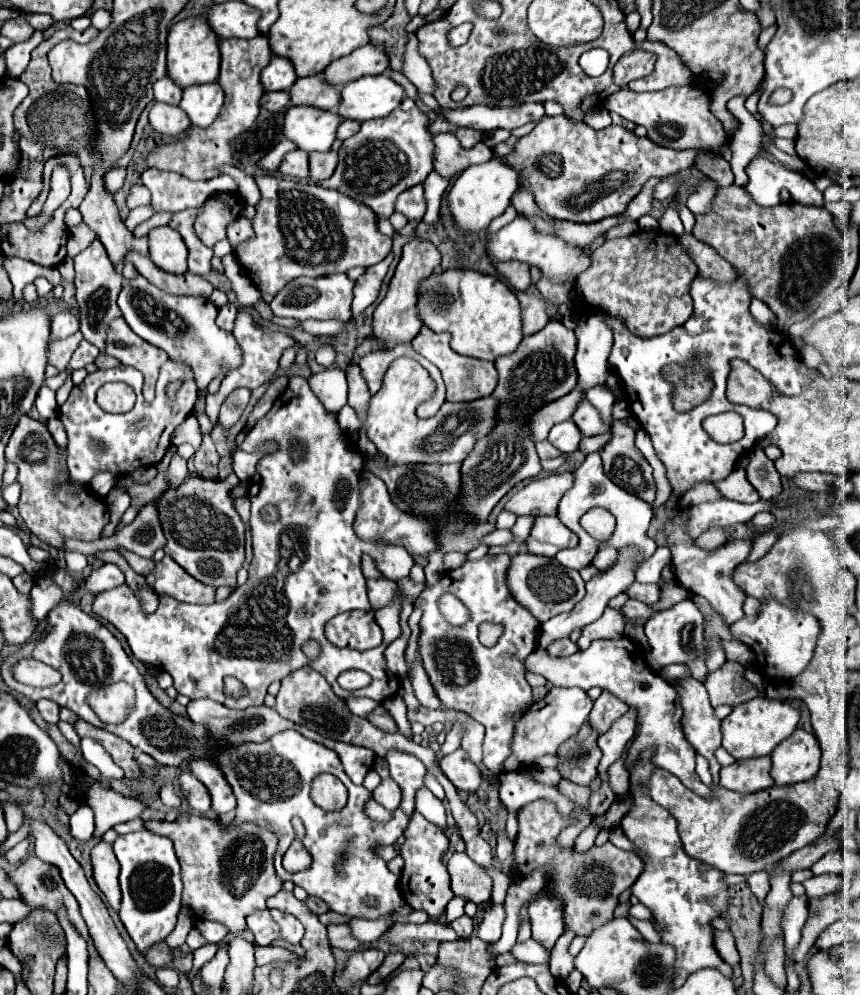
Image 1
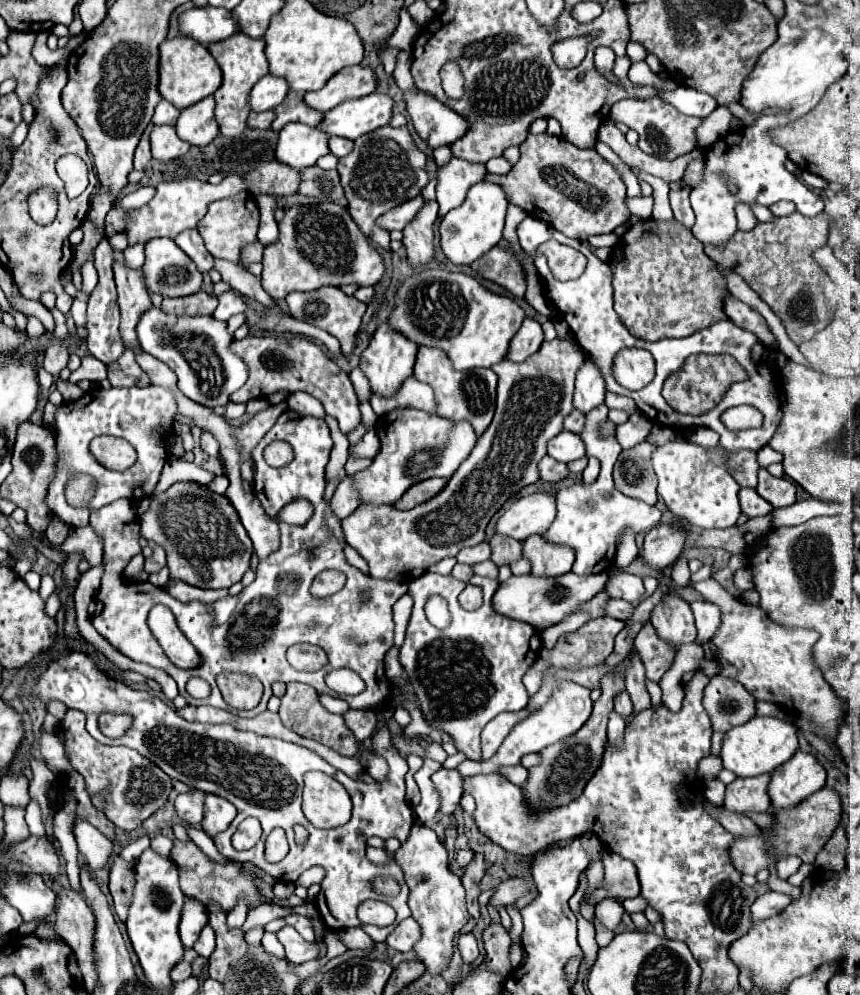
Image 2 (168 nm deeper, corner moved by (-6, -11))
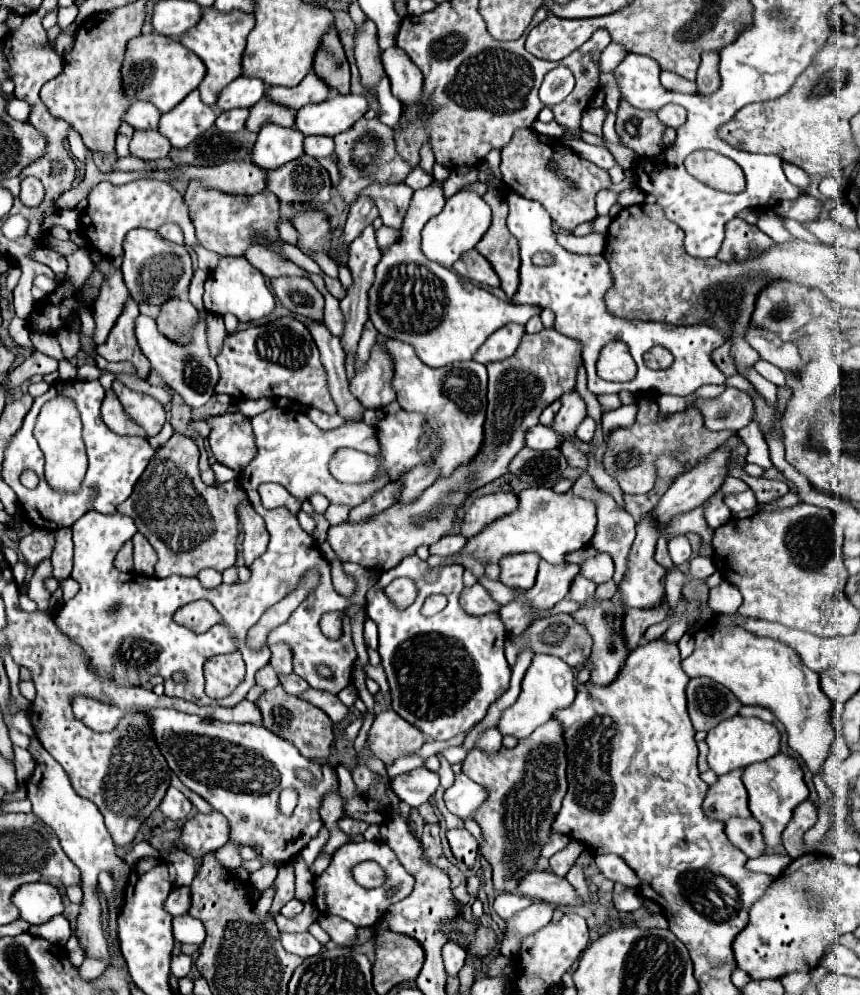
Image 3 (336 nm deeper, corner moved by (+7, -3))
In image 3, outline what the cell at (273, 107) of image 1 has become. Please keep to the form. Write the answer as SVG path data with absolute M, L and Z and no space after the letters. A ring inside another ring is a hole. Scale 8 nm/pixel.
M236 109L236 111L224 111L216 119L216 127L224 133L236 133L244 129L244 123L248 119L248 109Z

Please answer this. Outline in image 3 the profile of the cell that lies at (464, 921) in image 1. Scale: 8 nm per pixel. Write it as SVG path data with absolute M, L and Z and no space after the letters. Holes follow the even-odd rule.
M448 941L442 947L442 959L444 959L444 967L448 975L458 977L458 971L462 969L464 961L466 961L466 951L456 943L456 941Z

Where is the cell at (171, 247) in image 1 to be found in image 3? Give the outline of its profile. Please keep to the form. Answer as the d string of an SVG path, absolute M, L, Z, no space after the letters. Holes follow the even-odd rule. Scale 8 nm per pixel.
M132 229L126 235L122 273L130 297L136 303L152 303L152 305L162 305L174 297L180 297L184 291L188 291L190 279L194 275L188 249L184 245L176 245L162 239L152 229Z

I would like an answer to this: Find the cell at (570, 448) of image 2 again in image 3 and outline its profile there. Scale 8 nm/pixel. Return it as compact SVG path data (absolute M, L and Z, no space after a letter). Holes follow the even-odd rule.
M536 425L528 429L524 439L526 439L526 447L534 451L546 451L552 447L560 447L560 443L564 441L564 439L556 439L556 435L552 435L552 427L544 427L544 425Z

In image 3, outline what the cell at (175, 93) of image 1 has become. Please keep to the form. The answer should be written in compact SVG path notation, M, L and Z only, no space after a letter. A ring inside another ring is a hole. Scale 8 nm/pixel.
M134 101L126 115L124 121L134 129L134 131L146 131L146 129L156 129L158 127L158 119L160 119L160 111L152 105L152 103L144 103L144 101Z

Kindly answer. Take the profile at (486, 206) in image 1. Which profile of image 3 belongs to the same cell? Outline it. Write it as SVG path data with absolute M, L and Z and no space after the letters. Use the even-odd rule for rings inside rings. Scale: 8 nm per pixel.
M458 191L456 195L446 199L442 213L432 217L424 225L420 249L430 261L436 261L450 269L466 251L474 249L474 245L482 239L488 227L490 227L490 207L484 203L484 199L472 191Z

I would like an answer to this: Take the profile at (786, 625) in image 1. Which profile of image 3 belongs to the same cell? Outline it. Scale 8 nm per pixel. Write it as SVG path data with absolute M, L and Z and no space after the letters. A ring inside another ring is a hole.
M706 625L694 633L696 649L682 661L688 677L710 677L730 689L742 705L758 705L770 709L786 727L788 747L796 751L806 767L816 775L824 765L834 729L830 727L830 699L820 689L818 673L804 667L796 651L768 637L758 637L742 627Z

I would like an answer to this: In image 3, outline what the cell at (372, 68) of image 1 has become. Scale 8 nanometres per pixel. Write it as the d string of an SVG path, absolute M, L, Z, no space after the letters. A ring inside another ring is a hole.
M308 73L300 85L296 85L296 87L268 87L264 95L278 105L298 111L304 105L324 101L330 95L330 87L326 87L326 83L316 73Z

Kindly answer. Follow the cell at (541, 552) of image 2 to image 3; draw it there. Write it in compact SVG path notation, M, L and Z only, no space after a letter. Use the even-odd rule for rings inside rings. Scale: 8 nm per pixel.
M510 555L508 559L500 561L500 581L506 587L514 589L530 589L534 587L536 573L538 573L540 555Z

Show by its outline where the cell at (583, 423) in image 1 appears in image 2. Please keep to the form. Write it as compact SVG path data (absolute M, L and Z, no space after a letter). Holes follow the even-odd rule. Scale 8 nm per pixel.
M573 409L573 411L565 417L565 429L579 435L579 433L583 431L583 427L585 427L585 415L583 415L581 411Z

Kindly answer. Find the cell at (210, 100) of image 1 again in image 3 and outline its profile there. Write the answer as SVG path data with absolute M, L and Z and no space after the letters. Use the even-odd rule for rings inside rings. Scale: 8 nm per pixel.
M192 91L182 103L160 117L158 131L176 149L188 147L196 137L208 131L216 121L216 111L200 101L198 91Z

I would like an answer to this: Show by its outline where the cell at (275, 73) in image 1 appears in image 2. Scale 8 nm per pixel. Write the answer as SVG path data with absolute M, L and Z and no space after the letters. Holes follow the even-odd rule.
M265 75L257 81L251 91L251 109L253 111L269 111L283 103L285 95L289 93L289 83L283 77Z

